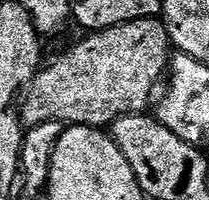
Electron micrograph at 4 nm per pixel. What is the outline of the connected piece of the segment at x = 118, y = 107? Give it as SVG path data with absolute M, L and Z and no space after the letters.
M137 19L133 23L121 23L117 27L88 32L84 37L87 38L77 42L72 49L65 50L52 65L47 63L40 68L21 101L21 120L24 126L58 121L67 127L89 125L93 129L103 129L114 125L117 119L143 115L152 108L155 88L158 85L160 88L173 53L162 20Z

